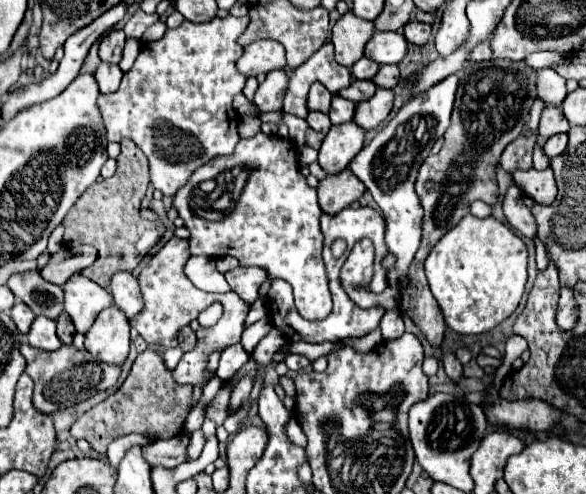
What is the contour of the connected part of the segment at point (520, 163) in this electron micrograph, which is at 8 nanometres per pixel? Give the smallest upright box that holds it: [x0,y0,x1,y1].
[500,135,536,173]

